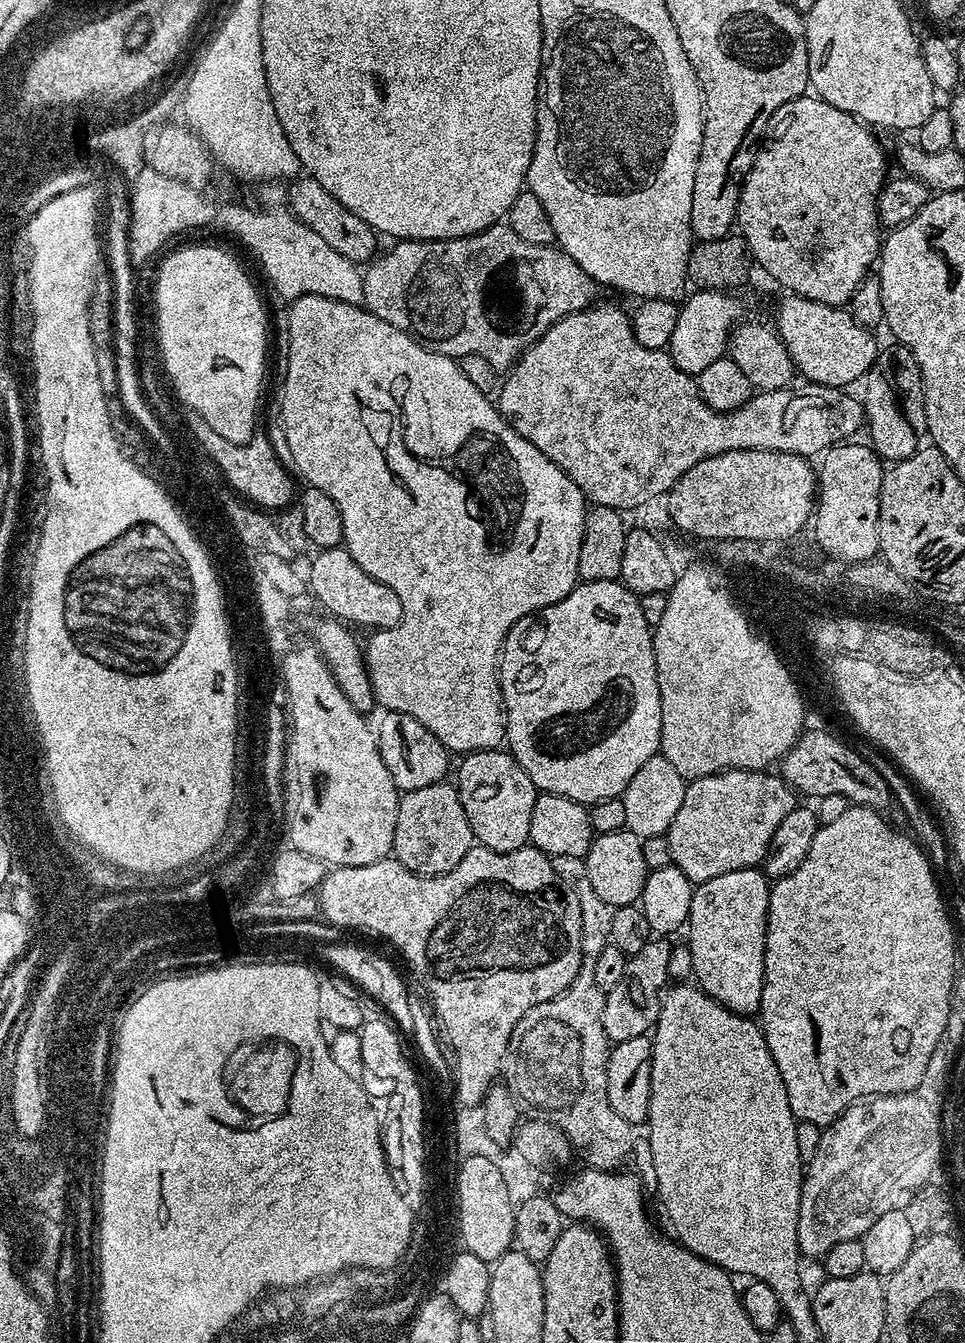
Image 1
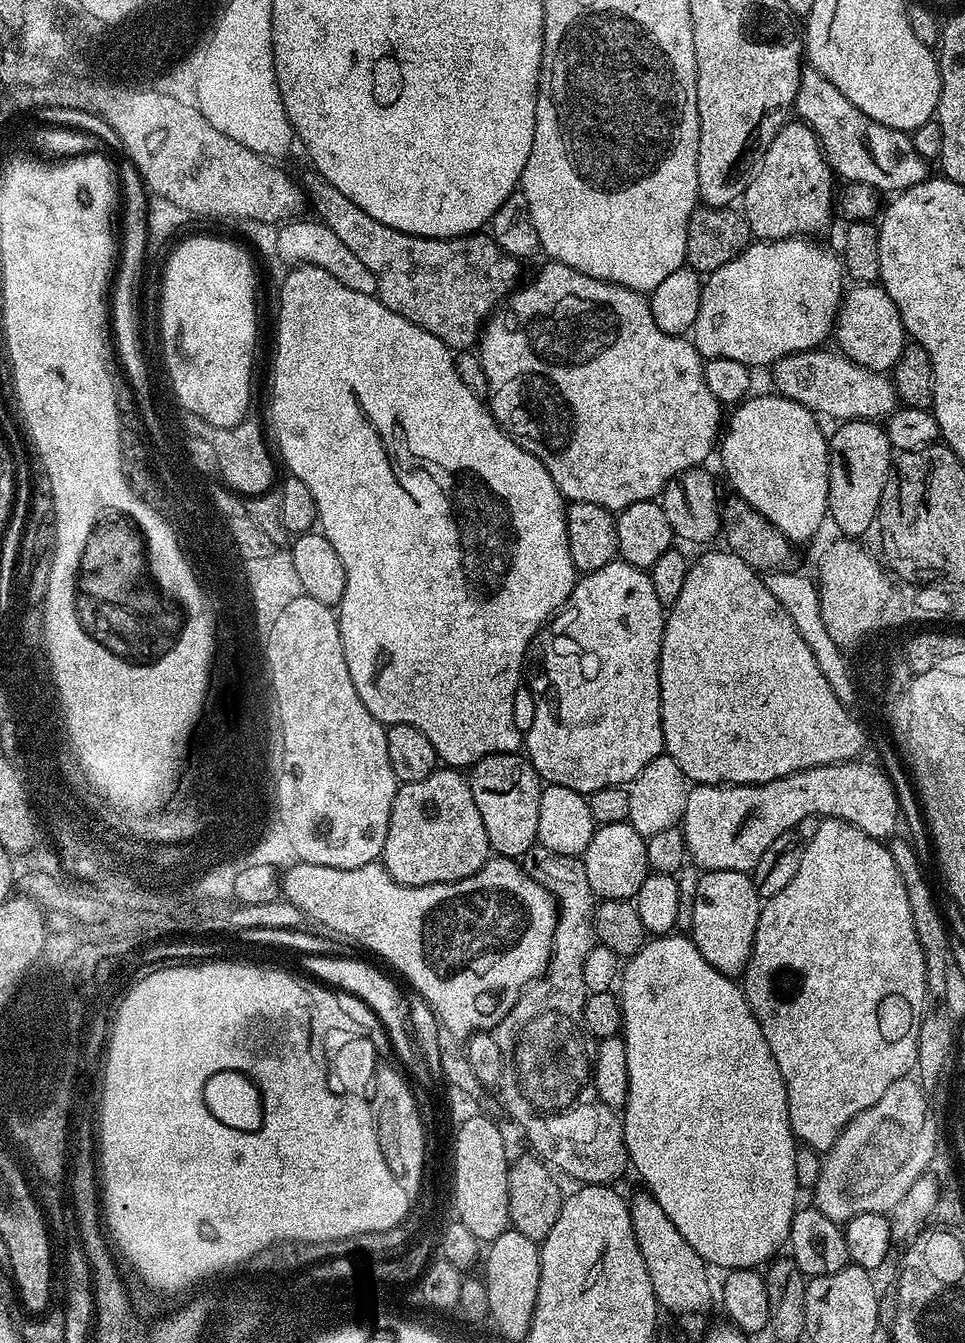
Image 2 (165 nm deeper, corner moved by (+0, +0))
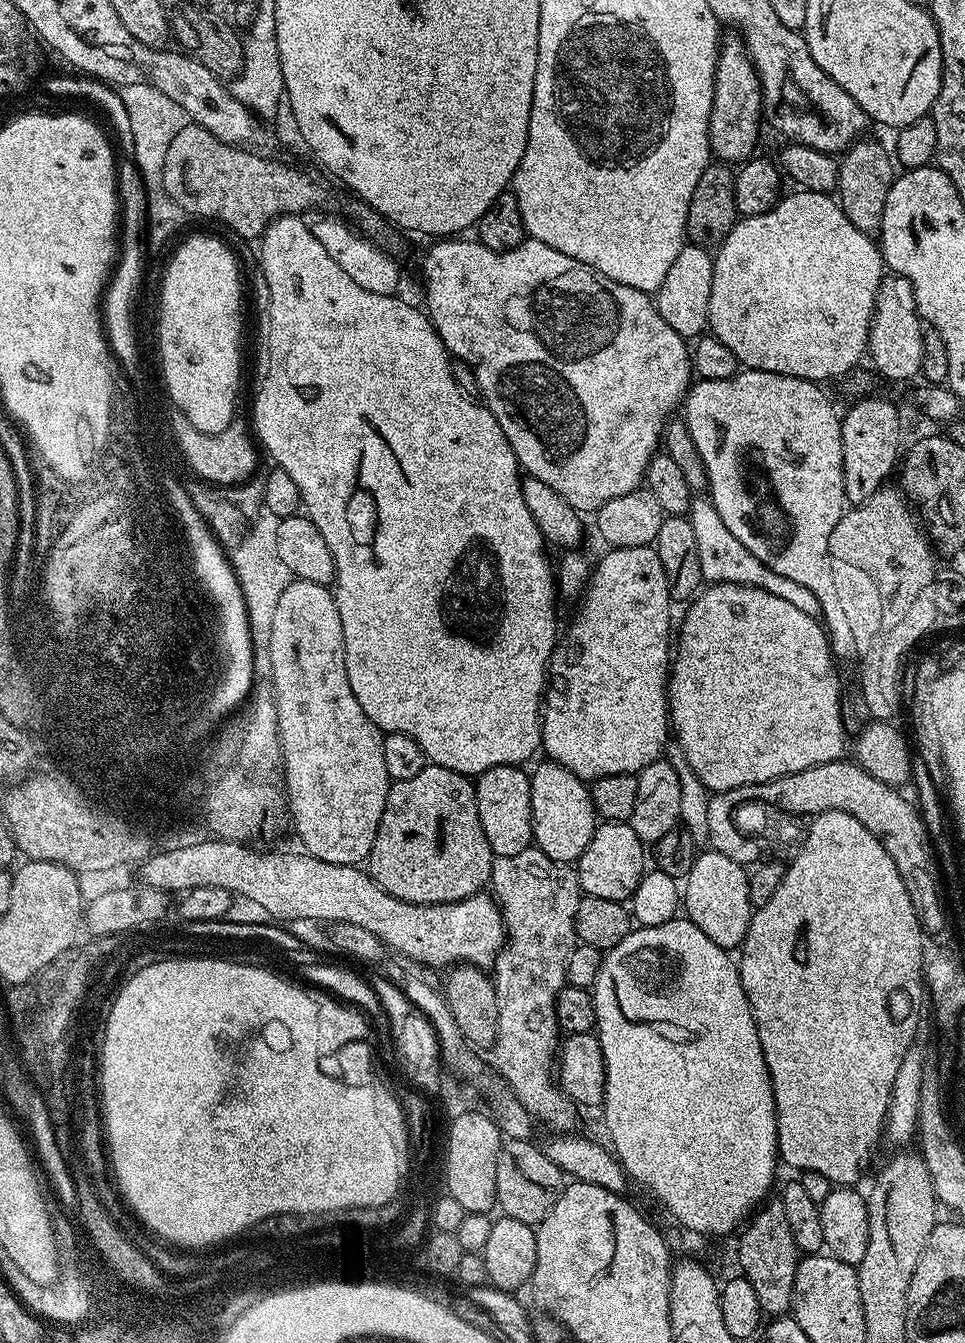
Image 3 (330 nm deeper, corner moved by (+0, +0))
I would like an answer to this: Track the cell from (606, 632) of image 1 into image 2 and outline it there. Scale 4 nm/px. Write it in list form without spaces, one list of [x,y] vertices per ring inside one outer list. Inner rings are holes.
[[[617,558],[602,566],[602,570],[583,573],[577,579],[564,607],[540,629],[530,649],[530,675],[526,684],[527,687],[528,684],[532,687],[532,721],[528,724],[528,732],[526,728],[523,733],[522,748],[526,758],[540,775],[541,781],[566,786],[570,790],[585,794],[602,790],[606,786],[628,786],[638,778],[638,774],[642,774],[642,770],[652,759],[664,752],[664,735],[660,721],[660,647],[664,637],[665,619],[666,606],[658,602],[658,594],[654,594],[651,575],[643,568],[627,564]]]

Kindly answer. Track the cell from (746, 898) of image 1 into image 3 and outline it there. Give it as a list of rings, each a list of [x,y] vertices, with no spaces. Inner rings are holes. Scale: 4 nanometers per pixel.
[[[705,850],[697,855],[690,874],[682,884],[682,908],[687,919],[692,920],[694,926],[698,926],[698,930],[710,938],[710,942],[718,942],[718,946],[729,950],[739,949],[743,945],[752,921],[754,909],[748,889],[749,875],[749,869],[734,862],[734,858]]]

